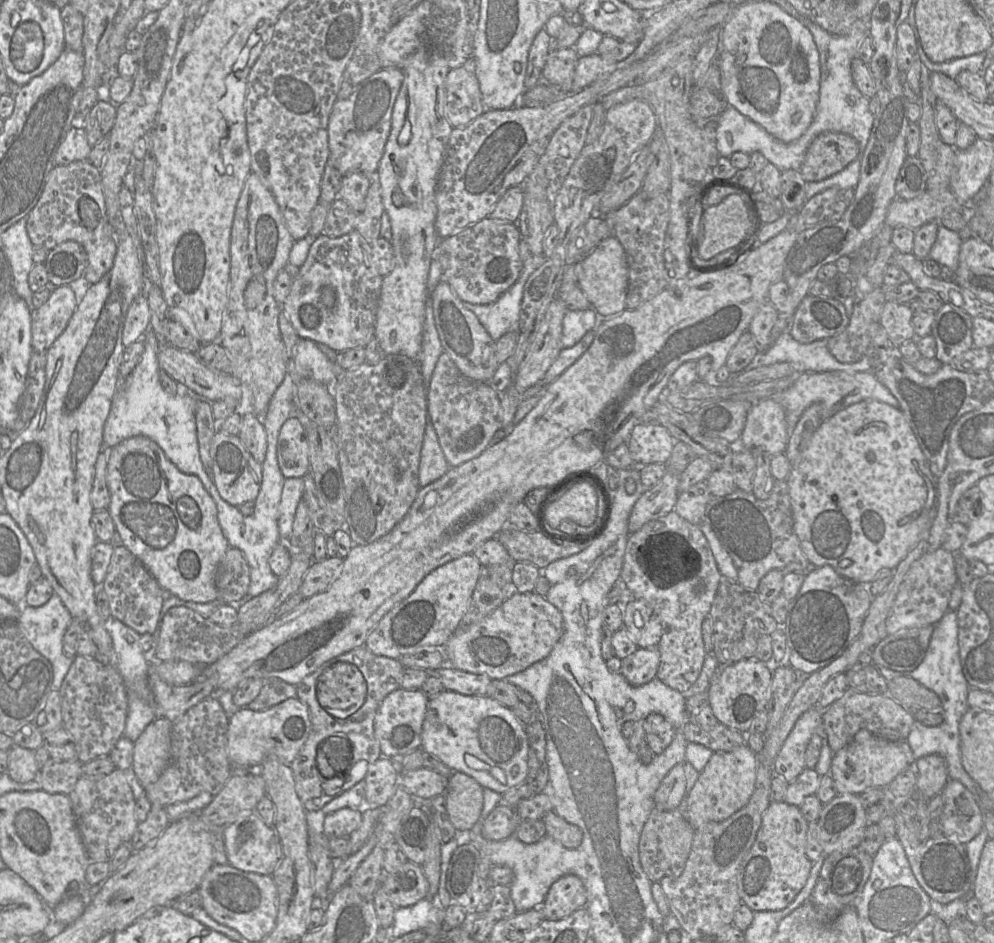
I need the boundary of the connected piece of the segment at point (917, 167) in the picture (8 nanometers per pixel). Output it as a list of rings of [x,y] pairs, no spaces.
[[[907,156],[895,184],[896,196],[904,200],[916,198],[927,190],[927,175],[918,156]]]

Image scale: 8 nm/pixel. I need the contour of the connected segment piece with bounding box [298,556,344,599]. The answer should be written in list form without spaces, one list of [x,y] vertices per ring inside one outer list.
[[[340,556],[327,557],[320,561],[313,561],[307,570],[299,593],[305,598],[325,592],[336,578],[343,566],[344,558]]]

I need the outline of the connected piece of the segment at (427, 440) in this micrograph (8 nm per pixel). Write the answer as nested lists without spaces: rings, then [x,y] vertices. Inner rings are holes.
[[[427,415],[418,471],[420,488],[440,479],[449,469],[450,465],[441,449],[435,428]]]

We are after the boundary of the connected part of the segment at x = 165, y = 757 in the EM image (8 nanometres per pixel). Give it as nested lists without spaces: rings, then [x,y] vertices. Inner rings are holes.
[[[157,717],[134,742],[132,767],[143,788],[155,783],[170,759],[172,722]]]

